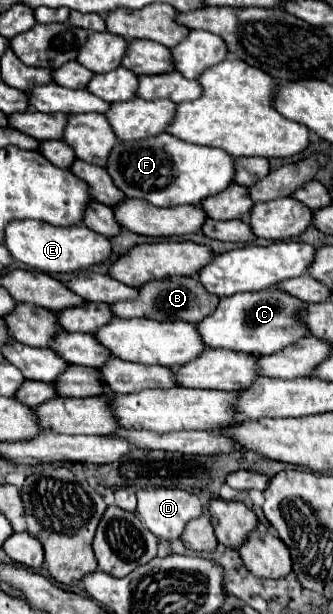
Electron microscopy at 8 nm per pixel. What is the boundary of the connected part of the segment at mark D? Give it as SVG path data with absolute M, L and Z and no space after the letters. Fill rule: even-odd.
M180 488L140 490L136 496L136 514L152 534L164 540L180 538L186 522L202 514L200 500Z

